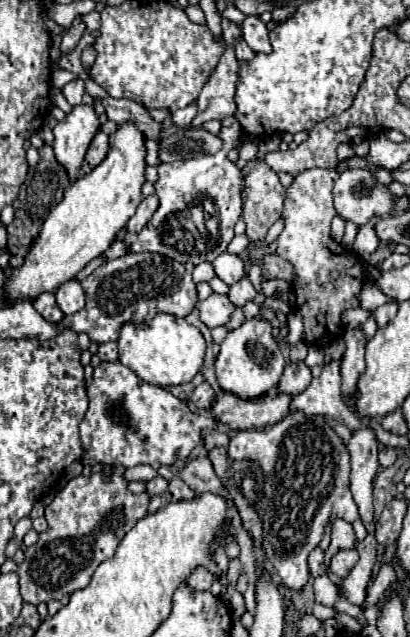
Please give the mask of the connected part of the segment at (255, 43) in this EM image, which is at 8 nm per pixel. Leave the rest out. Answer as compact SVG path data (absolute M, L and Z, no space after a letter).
M247 16L241 24L243 30L243 38L249 44L249 48L253 52L263 52L269 54L271 52L271 44L269 44L269 30L265 26L265 22L261 22L259 16Z

